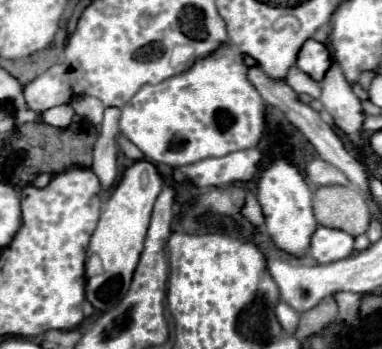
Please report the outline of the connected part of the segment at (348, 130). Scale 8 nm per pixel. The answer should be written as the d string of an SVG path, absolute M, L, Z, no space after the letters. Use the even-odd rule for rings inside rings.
M334 59L322 79L320 101L322 101L324 109L330 111L330 115L334 117L334 125L338 129L342 129L350 137L360 135L360 127L364 121L362 103L354 95L348 79L344 77L344 71L340 69L340 65Z

